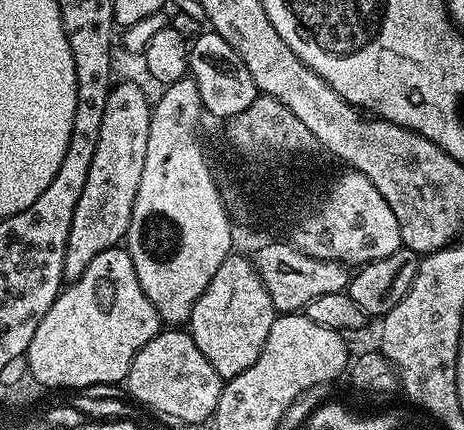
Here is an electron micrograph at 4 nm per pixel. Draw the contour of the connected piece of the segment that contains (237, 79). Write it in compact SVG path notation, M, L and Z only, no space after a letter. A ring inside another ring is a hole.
M212 30L202 31L201 35L193 38L189 44L189 70L188 75L195 82L199 90L201 107L206 113L213 116L228 118L235 114L243 114L251 102L259 94L255 86L255 78L247 71L247 66L231 50L231 46Z

